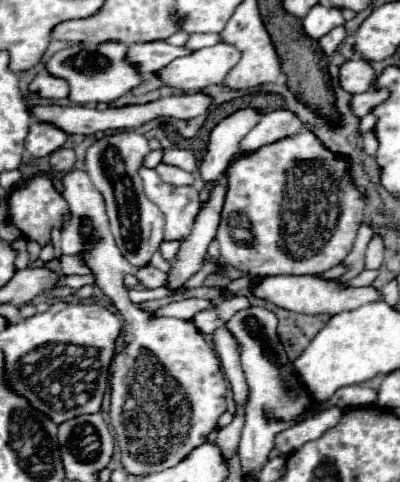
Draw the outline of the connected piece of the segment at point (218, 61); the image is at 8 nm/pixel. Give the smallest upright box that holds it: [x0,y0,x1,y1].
[158,42,240,92]

